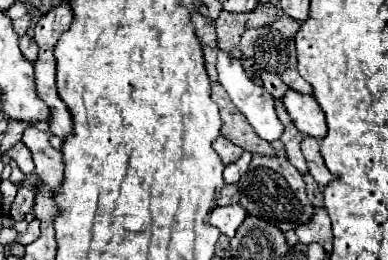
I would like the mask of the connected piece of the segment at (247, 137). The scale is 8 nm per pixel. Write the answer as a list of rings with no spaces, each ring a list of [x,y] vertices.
[[[212,82],[212,100],[218,104],[220,108],[220,116],[222,116],[222,134],[242,146],[248,152],[258,152],[258,154],[268,154],[274,156],[276,152],[270,148],[270,144],[266,140],[262,140],[252,126],[248,124],[248,120],[244,118],[244,114],[232,104],[232,100],[228,98],[226,90],[222,90],[222,86],[218,82]]]

